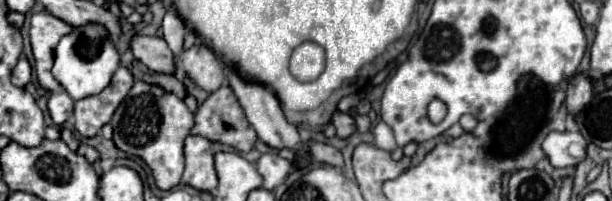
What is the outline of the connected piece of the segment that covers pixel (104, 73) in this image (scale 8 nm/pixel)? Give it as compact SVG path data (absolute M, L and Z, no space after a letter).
M90 22L72 28L70 34L62 36L60 44L56 46L52 74L74 100L82 100L86 96L94 96L102 92L108 86L118 66L120 66L120 56L116 50L116 38L106 30L106 26Z

